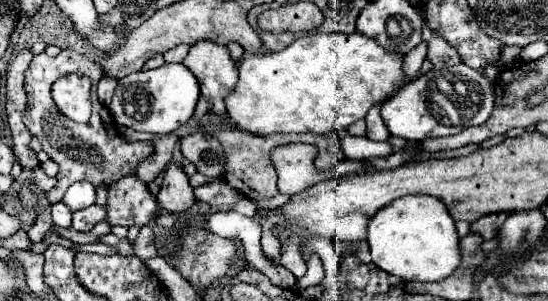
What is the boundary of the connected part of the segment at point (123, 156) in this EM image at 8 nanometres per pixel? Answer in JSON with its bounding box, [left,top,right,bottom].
[25,51,153,203]

